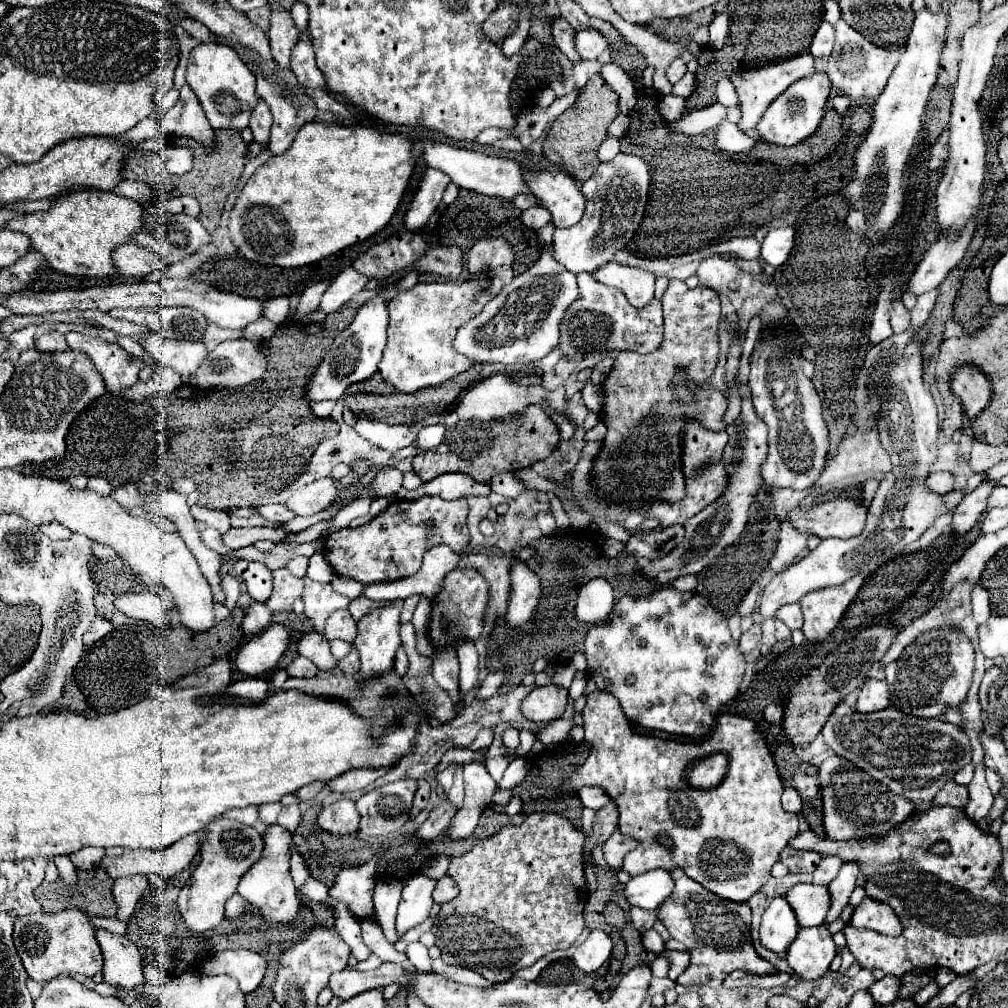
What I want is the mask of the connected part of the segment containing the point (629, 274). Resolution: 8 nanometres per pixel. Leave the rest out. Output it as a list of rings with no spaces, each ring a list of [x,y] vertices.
[[[609,263],[597,269],[595,277],[609,287],[621,289],[633,307],[645,307],[653,299],[655,275],[641,267],[625,267],[619,263]]]

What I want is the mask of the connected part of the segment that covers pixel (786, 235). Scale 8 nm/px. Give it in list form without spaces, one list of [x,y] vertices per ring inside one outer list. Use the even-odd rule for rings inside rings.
[[[793,227],[769,229],[765,241],[761,243],[761,259],[773,267],[783,265],[793,249],[793,237],[795,237]]]

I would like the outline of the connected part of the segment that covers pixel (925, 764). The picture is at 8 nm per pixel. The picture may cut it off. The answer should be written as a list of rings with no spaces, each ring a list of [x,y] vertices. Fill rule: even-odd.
[[[841,703],[825,723],[823,737],[839,757],[867,771],[873,779],[901,797],[905,797],[905,779],[915,787],[923,787],[939,777],[953,779],[953,775],[971,761],[969,739],[959,727],[939,719],[917,719],[895,707],[887,707],[873,715],[861,715]]]

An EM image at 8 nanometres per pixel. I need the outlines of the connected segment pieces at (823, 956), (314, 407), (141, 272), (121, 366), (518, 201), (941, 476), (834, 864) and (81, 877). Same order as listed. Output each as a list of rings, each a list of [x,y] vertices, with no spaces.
[[[827,925],[803,927],[797,933],[797,939],[787,949],[787,963],[801,979],[811,981],[825,975],[829,963],[837,955],[837,945]]]
[[[324,400],[311,405],[311,410],[314,415],[321,418],[327,418],[331,415],[335,401]]]
[[[119,245],[113,251],[111,259],[121,275],[131,275],[131,277],[145,277],[153,271],[161,271],[167,267],[167,263],[159,255],[149,253],[147,249],[135,245]]]
[[[67,333],[67,343],[75,351],[83,351],[95,363],[97,371],[105,381],[105,389],[109,393],[119,393],[133,383],[137,383],[137,375],[143,367],[143,361],[129,355],[115,343],[101,341],[99,337],[89,337],[81,333]]]
[[[517,195],[511,199],[511,205],[515,205],[517,209],[529,209],[537,206],[537,199],[534,195]]]
[[[935,471],[927,477],[927,487],[937,495],[946,495],[955,489],[955,477],[949,471]]]
[[[821,857],[821,863],[813,871],[813,883],[821,883],[821,885],[831,883],[837,877],[841,865],[843,861],[837,857]]]
[[[77,869],[77,885],[73,885],[73,887],[65,887],[65,883],[61,883],[61,881],[55,881],[55,883],[45,881],[43,885],[37,887],[35,897],[41,903],[43,911],[47,911],[47,913],[55,913],[61,909],[71,909],[71,907],[85,911],[89,917],[115,917],[115,913],[117,913],[117,905],[115,905],[115,897],[113,897],[113,879],[101,869],[87,871],[87,873]]]

